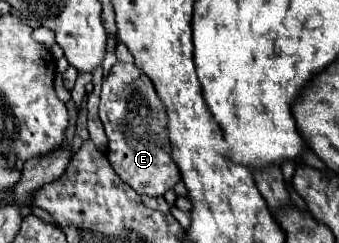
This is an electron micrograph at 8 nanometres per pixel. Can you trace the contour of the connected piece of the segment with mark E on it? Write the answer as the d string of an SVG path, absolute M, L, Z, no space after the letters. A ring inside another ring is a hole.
M117 61L103 79L99 119L105 127L109 145L107 159L115 173L137 193L163 195L181 179L171 159L171 143L167 137L167 113L157 97L149 77L133 63Z

